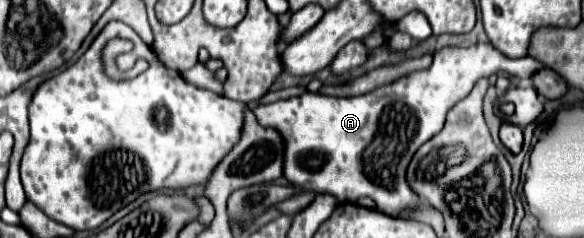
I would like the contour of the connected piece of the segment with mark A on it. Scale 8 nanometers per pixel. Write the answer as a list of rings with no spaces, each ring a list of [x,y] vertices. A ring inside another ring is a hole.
[[[476,44],[472,48],[442,48],[434,52],[434,60],[430,68],[406,74],[388,86],[378,86],[372,94],[350,96],[350,98],[334,98],[314,92],[304,92],[302,96],[278,100],[272,104],[256,106],[254,114],[260,126],[272,126],[284,134],[284,178],[302,188],[314,192],[328,192],[336,196],[340,202],[356,202],[362,196],[368,196],[376,202],[378,210],[398,218],[400,212],[422,204],[422,200],[412,192],[406,182],[406,168],[414,156],[414,152],[436,136],[446,120],[446,112],[474,88],[480,76],[490,76],[494,72],[508,72],[510,76],[518,76],[520,80],[530,80],[534,72],[544,68],[540,62],[524,62],[510,60],[500,54],[490,44]]]

